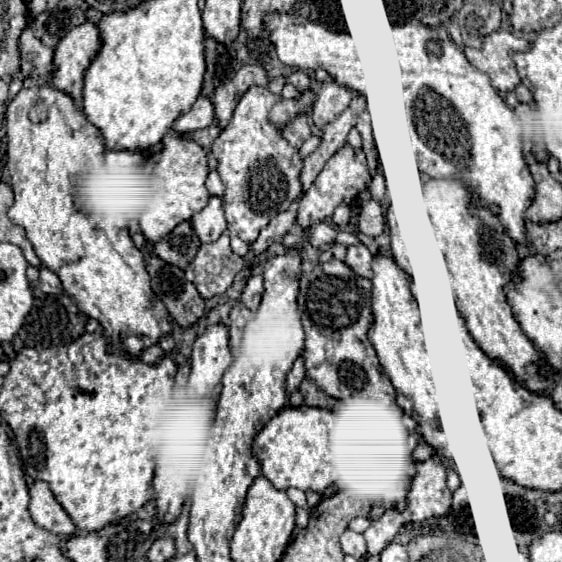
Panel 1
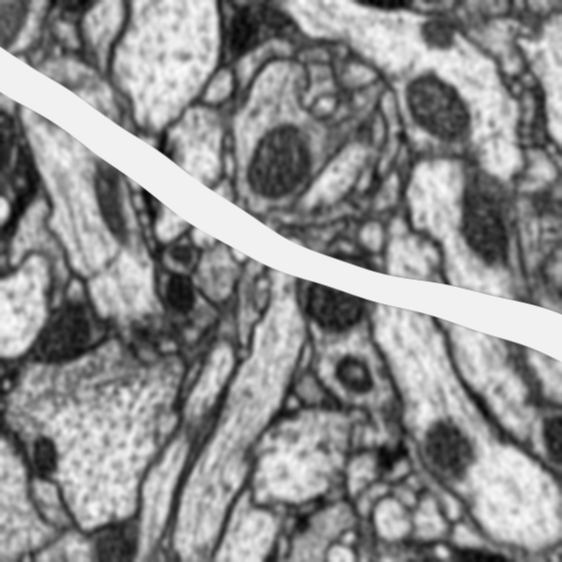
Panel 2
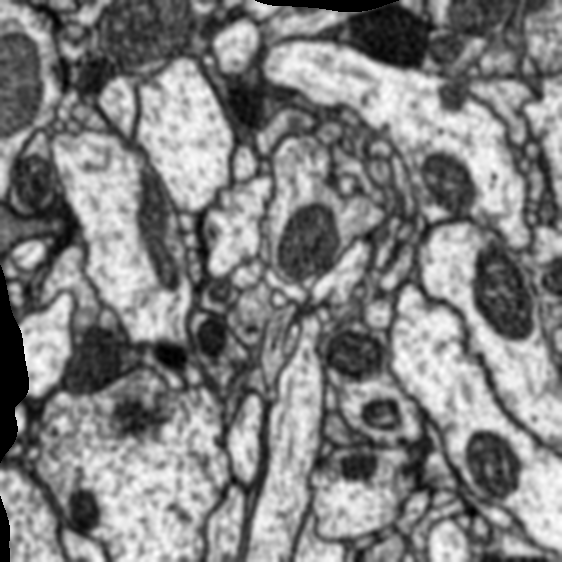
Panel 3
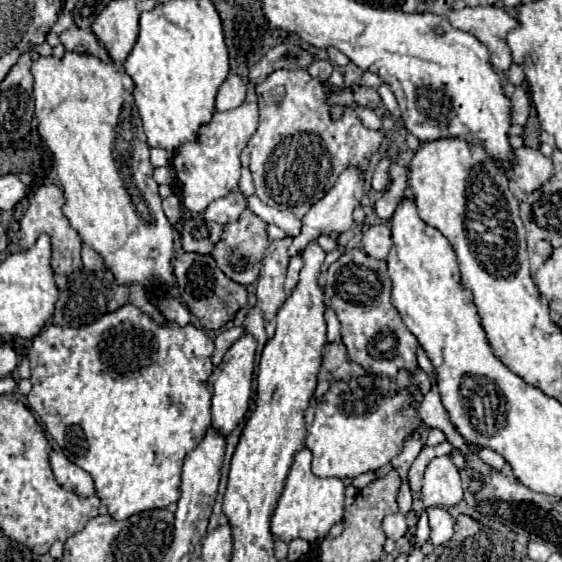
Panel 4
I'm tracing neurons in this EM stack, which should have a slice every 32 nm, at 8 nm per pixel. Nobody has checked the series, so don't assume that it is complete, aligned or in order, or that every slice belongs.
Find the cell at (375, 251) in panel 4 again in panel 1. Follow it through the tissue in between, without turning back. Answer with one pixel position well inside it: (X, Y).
(360, 260)

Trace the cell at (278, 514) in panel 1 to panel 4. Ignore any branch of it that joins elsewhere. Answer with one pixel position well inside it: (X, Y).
(310, 505)

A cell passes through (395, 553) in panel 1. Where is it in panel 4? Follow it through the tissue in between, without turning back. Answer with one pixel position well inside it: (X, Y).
(441, 525)

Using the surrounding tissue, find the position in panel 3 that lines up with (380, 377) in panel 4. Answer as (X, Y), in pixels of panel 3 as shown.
(379, 442)

